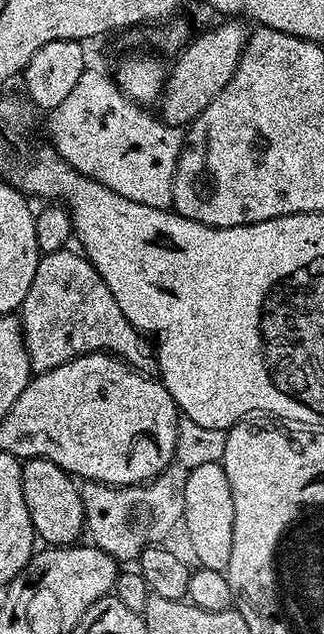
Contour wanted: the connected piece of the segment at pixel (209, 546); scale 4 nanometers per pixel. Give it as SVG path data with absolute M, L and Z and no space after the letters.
M220 463L201 465L189 470L187 474L183 523L186 533L190 535L191 544L194 545L196 563L206 569L227 572L230 549L234 545L234 497L230 493L230 481L226 481L226 473Z

